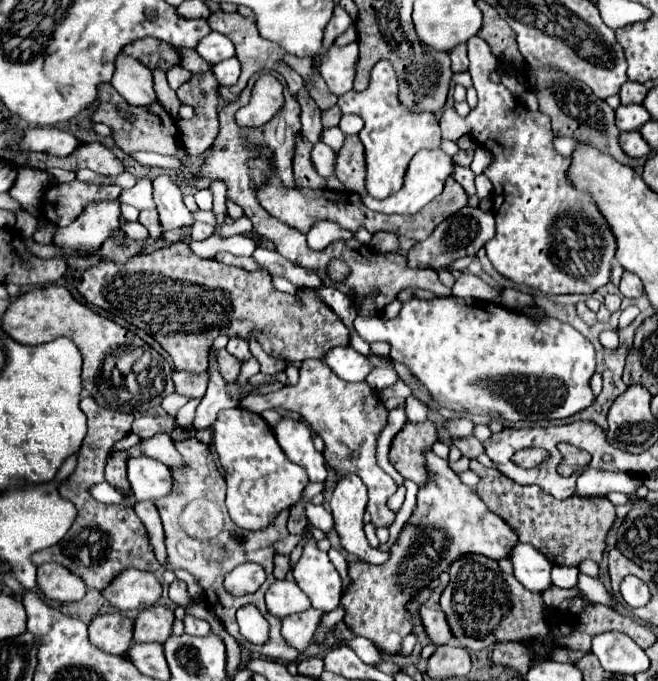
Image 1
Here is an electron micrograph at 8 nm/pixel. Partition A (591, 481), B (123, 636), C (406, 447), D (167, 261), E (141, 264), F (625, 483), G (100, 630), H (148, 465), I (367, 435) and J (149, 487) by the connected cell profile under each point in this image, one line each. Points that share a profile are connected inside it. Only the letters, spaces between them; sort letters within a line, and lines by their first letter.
A F
B G
C
D E
H J
I

